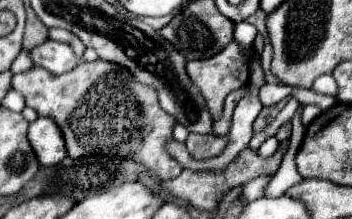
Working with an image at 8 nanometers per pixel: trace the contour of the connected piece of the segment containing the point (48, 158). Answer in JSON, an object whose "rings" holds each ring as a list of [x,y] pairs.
{"rings":[[[39,116],[29,124],[29,142],[41,166],[55,166],[67,156],[63,134],[53,118]]]}

